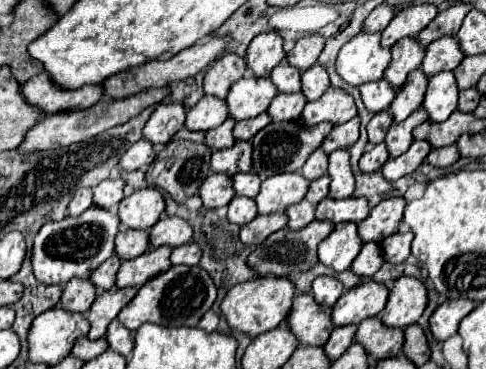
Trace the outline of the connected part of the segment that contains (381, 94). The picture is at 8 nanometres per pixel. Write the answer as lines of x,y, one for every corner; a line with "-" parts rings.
377,80
377,82
369,82
365,86
359,86
359,92
361,92
361,98
363,98
365,108
371,114
377,114
381,110
387,110
389,104
395,98
393,88
385,80

